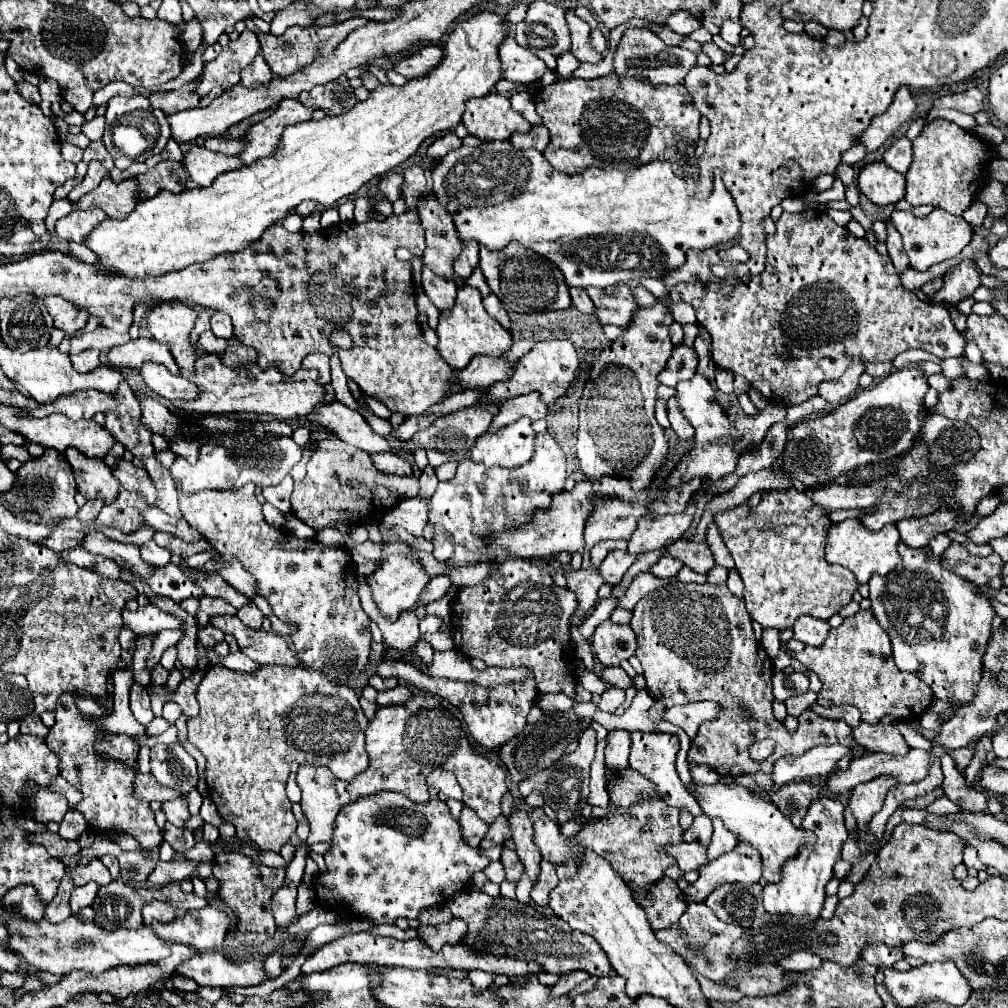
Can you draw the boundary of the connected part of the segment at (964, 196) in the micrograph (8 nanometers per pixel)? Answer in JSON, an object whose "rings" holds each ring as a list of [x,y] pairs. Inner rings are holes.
{"rings":[[[935,119],[913,141],[913,161],[909,165],[905,199],[911,205],[935,205],[953,215],[963,215],[973,205],[987,181],[987,163],[995,159],[995,145],[979,139],[971,131],[947,119]],[[989,159],[989,161],[987,161]]]}

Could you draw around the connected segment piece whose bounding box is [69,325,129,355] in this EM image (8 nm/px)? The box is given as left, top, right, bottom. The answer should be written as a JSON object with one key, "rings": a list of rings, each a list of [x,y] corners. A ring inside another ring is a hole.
{"rings":[[[99,325],[95,331],[85,331],[83,335],[75,335],[70,340],[70,355],[78,354],[85,349],[97,349],[97,351],[109,351],[115,345],[123,345],[129,341],[129,333],[117,333],[111,329],[105,329]]]}

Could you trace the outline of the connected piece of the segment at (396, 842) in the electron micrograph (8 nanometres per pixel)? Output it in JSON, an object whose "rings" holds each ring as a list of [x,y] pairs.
{"rings":[[[383,791],[379,795],[361,797],[349,803],[337,815],[333,845],[325,853],[327,873],[313,883],[317,899],[331,905],[345,915],[359,915],[373,925],[393,925],[399,917],[417,919],[423,909],[445,903],[451,895],[461,891],[475,871],[489,865],[481,849],[473,849],[461,833],[459,821],[451,815],[447,803],[431,799],[427,805],[413,803],[401,793]]]}

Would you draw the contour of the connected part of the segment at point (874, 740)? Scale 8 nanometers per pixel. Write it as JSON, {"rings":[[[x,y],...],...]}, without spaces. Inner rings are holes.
{"rings":[[[861,723],[853,729],[853,737],[859,745],[863,745],[869,751],[881,751],[881,753],[909,753],[909,743],[903,739],[899,729],[895,725],[883,725],[883,723]]]}

